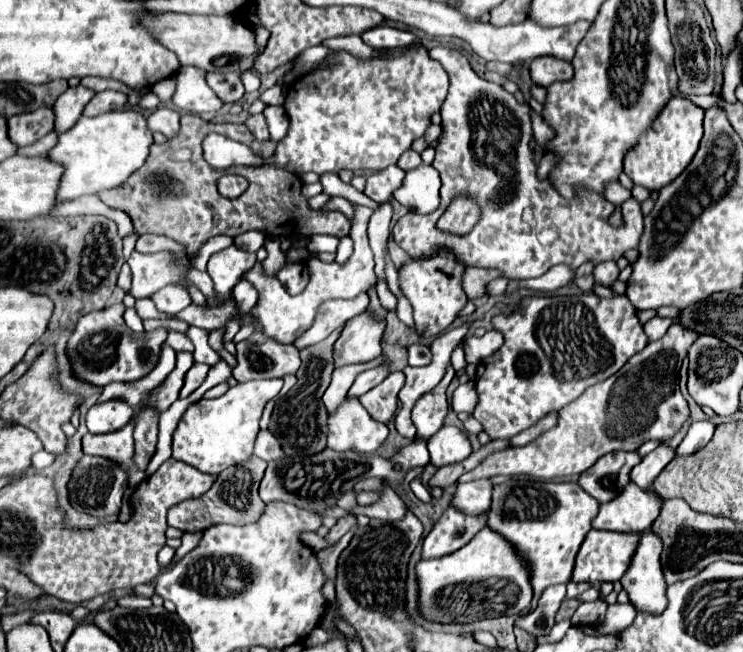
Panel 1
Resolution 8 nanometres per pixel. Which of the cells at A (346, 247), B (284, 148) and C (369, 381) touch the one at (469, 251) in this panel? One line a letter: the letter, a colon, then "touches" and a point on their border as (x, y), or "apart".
A: apart
B: touches (446, 73)
C: apart

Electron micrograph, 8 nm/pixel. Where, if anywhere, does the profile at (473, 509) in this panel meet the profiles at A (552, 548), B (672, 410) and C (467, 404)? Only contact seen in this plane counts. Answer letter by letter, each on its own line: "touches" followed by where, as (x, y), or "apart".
A: touches (491, 499)
B: touches (473, 480)
C: apart

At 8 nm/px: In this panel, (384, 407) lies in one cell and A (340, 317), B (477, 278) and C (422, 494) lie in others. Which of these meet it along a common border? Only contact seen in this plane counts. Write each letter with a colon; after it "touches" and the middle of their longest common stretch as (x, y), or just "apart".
A: apart
B: apart
C: apart

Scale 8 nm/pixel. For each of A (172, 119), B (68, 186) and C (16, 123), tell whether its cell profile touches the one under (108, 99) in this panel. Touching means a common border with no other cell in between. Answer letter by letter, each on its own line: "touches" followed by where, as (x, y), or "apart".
A: apart
B: touches (105, 113)
C: apart

